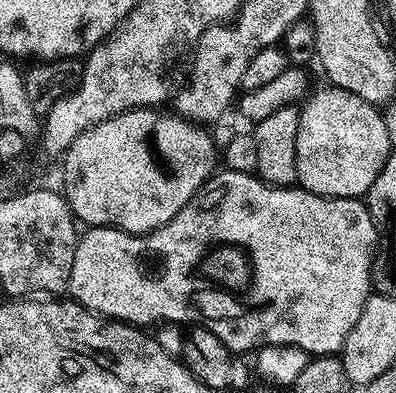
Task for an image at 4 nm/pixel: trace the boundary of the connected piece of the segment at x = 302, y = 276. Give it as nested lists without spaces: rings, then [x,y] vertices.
[[[223,168],[222,173],[215,172],[213,176],[207,180],[206,184],[194,194],[194,197],[183,209],[175,215],[166,225],[160,226],[158,229],[151,229],[148,233],[125,233],[117,227],[90,227],[79,236],[78,246],[76,247],[76,255],[72,259],[72,275],[68,286],[68,293],[73,300],[78,301],[85,309],[93,309],[95,313],[101,313],[104,317],[109,317],[115,321],[125,321],[128,325],[137,325],[139,327],[150,327],[159,322],[183,323],[182,321],[190,321],[195,326],[202,326],[210,329],[231,351],[238,349],[257,350],[263,345],[295,345],[304,350],[305,353],[311,355],[334,355],[341,350],[342,344],[348,339],[348,335],[352,331],[352,327],[356,327],[356,319],[360,319],[360,311],[364,311],[364,303],[372,293],[372,270],[373,262],[377,250],[378,231],[374,222],[374,217],[370,213],[370,209],[358,199],[352,197],[321,197],[315,193],[309,193],[307,189],[301,187],[279,187],[277,185],[267,185],[261,177],[251,173],[241,173],[240,171]]]

